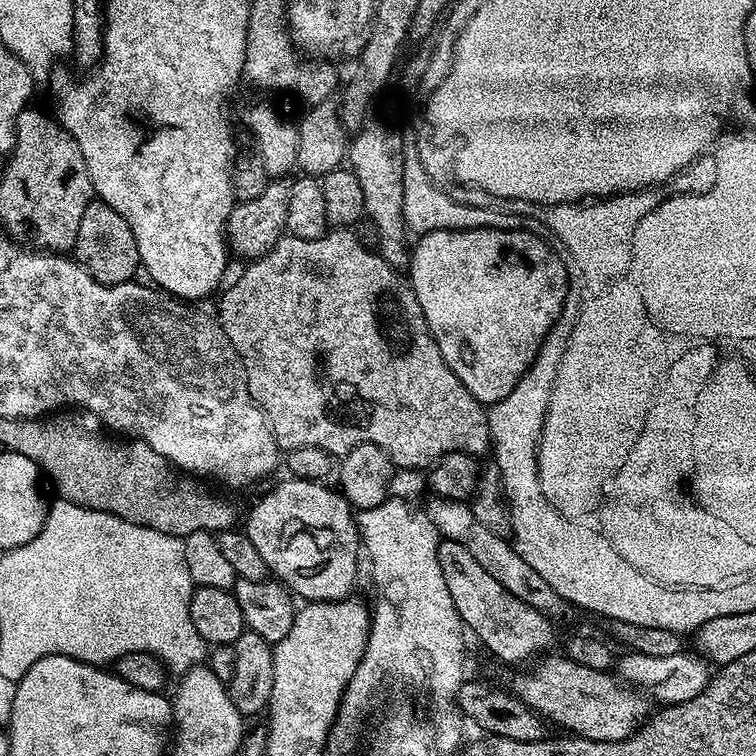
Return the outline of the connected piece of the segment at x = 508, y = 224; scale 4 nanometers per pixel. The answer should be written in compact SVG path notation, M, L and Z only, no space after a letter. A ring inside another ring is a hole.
M415 143L404 145L404 169L402 170L402 210L404 223L409 233L423 234L434 230L478 230L479 228L497 228L498 230L518 230L534 232L547 244L555 245L556 236L541 220L518 214L498 214L494 210L482 210L479 206L464 206L454 202L452 192L437 186L429 169L419 157Z

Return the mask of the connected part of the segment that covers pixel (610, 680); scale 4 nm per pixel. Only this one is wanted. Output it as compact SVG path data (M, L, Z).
M567 655L551 656L545 664L537 666L536 672L524 672L514 677L510 685L512 695L544 717L549 725L557 724L568 731L565 733L597 744L624 740L649 719L650 700L641 689L621 682L608 672L578 666L578 662L569 660Z

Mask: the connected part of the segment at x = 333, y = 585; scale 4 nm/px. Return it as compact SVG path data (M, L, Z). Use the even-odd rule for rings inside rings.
M287 478L281 482L277 488L272 488L256 505L252 508L252 513L248 516L248 525L246 525L246 531L250 542L254 542L255 548L258 550L258 554L262 558L262 562L267 566L269 573L279 583L283 584L288 589L289 593L301 596L301 601L315 602L318 600L343 600L353 595L352 587L356 584L356 571L360 568L360 558L362 560L362 545L358 526L356 525L356 517L354 515L354 509L343 495L335 487L327 488L327 483L318 480L297 480L295 478Z

